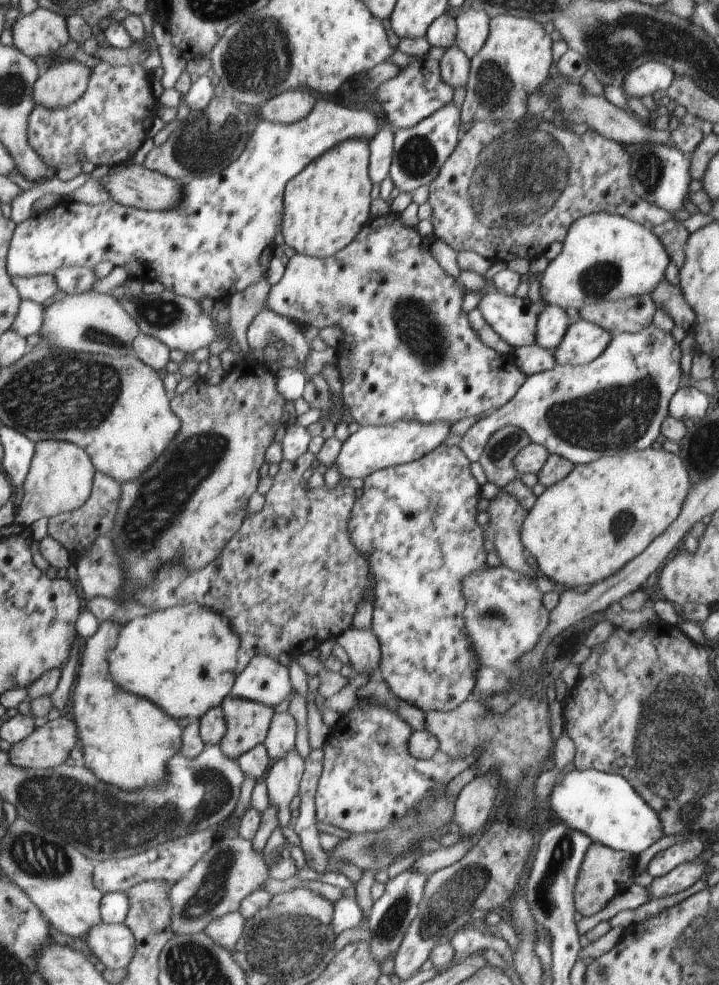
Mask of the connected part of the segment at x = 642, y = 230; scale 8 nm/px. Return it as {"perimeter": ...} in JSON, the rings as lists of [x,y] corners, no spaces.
{"perimeter":[[[597,212],[577,218],[562,241],[562,252],[548,263],[540,276],[540,294],[544,309],[548,306],[576,308],[600,301],[621,301],[652,294],[664,280],[670,256],[652,229],[623,216]]]}

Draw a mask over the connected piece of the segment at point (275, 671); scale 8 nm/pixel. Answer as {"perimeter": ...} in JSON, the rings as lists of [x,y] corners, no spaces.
{"perimeter":[[[257,655],[248,662],[245,670],[237,675],[236,684],[229,696],[275,707],[293,694],[288,667],[276,658]]]}

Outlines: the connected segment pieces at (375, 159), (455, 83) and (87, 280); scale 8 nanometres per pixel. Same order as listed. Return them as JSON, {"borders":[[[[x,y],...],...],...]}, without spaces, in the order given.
{"borders":[[[[383,125],[369,141],[369,176],[373,184],[389,176],[393,153],[394,130]]],[[[450,46],[439,60],[442,80],[453,89],[462,88],[468,82],[471,59],[457,46]]],[[[62,267],[54,275],[54,282],[62,294],[79,295],[93,291],[93,285],[98,281],[93,268]]]]}

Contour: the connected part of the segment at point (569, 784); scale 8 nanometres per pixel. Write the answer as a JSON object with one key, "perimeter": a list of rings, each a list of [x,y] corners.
{"perimeter":[[[594,768],[572,770],[560,784],[553,786],[549,799],[553,822],[564,821],[568,828],[586,834],[592,844],[630,852],[636,857],[664,835],[660,816],[640,798],[626,778],[616,773]]]}

